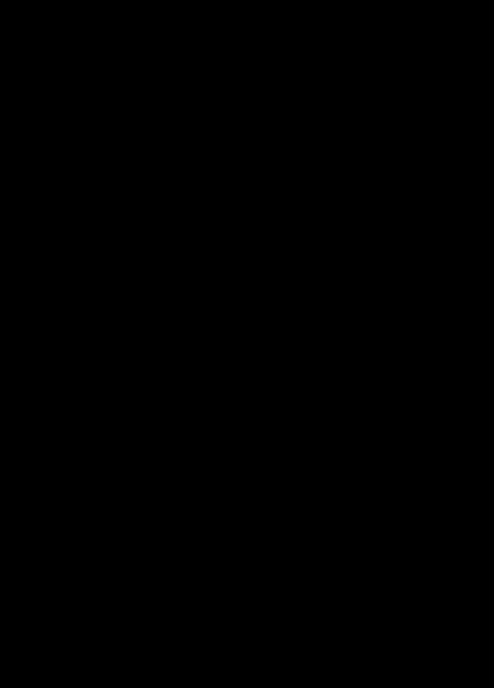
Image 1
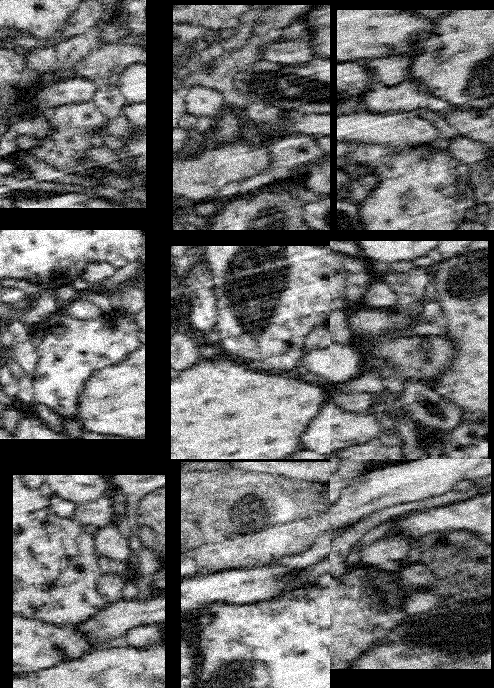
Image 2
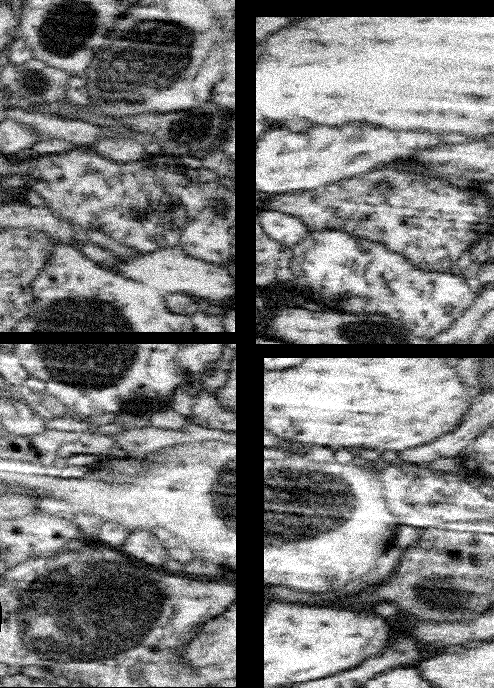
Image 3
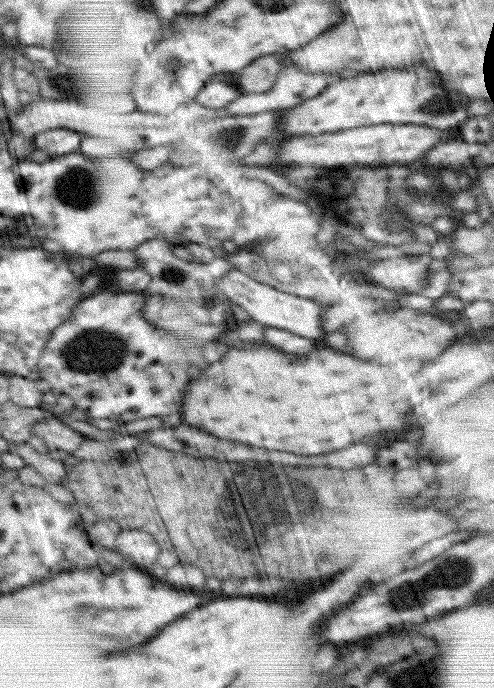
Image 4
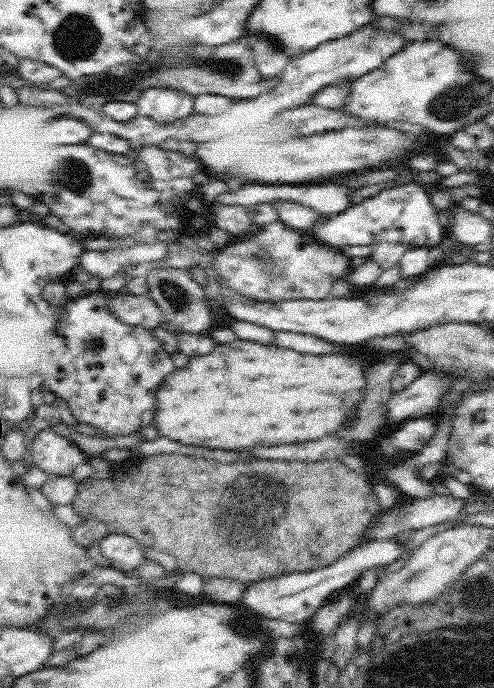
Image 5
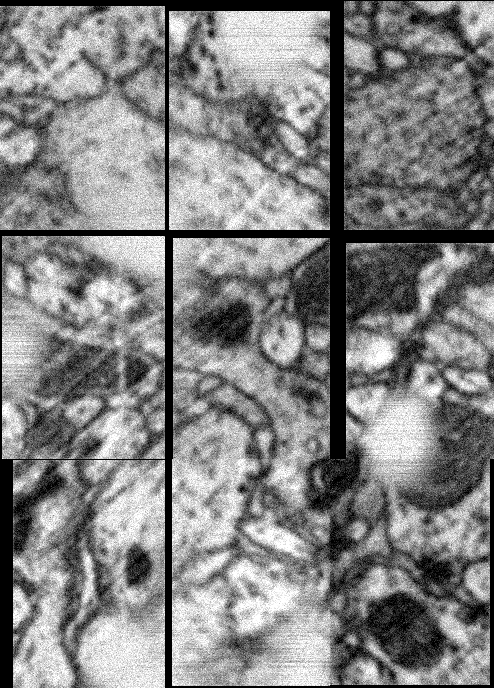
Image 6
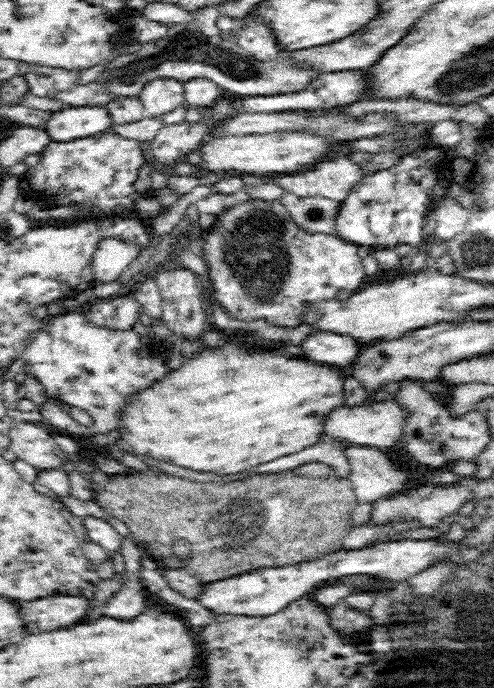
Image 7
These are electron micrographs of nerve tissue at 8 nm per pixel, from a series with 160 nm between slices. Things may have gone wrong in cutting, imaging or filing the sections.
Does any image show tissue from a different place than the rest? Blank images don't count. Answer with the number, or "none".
6

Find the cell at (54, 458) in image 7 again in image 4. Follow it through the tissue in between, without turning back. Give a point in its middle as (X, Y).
(57, 436)

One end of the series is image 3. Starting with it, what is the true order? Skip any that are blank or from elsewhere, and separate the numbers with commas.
3, 4, 5, 7, 2

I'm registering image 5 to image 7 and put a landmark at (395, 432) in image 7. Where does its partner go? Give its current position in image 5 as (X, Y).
(393, 425)

